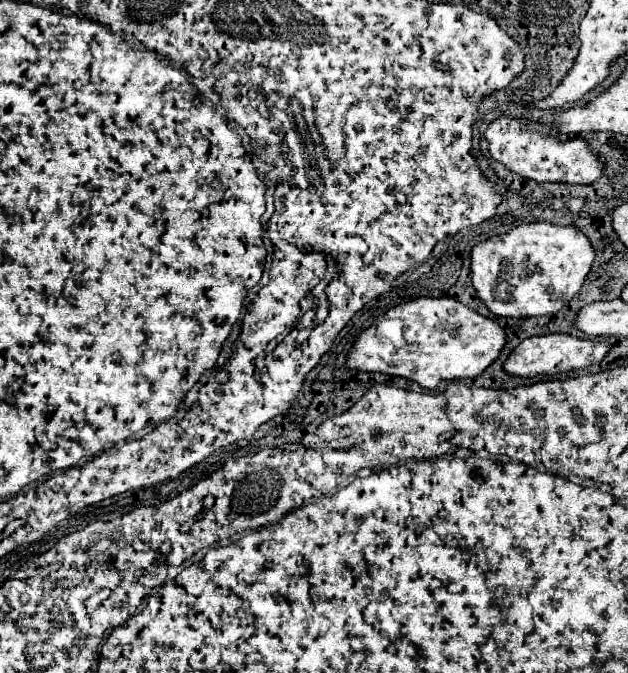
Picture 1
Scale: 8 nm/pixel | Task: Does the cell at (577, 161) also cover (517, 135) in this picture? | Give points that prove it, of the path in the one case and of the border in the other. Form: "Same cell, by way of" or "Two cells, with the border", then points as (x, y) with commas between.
Same cell, by way of (576, 165), (556, 152), (532, 155), (519, 151)

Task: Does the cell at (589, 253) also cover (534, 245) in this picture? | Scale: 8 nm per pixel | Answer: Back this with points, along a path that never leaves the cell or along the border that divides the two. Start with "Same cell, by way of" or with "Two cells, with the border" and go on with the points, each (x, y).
Same cell, by way of (534, 249)

